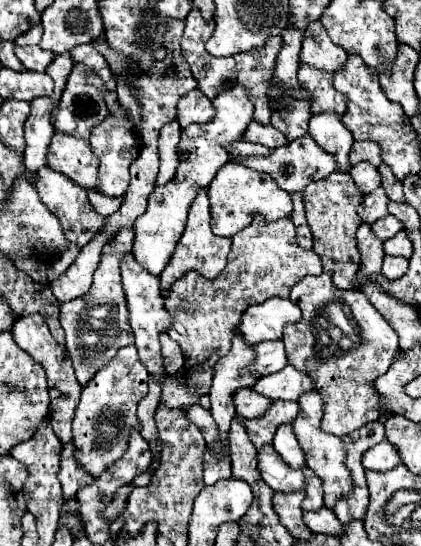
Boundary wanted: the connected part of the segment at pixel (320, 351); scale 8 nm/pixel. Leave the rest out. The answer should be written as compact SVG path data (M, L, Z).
M322 273L316 277L306 277L292 287L290 301L296 303L302 311L302 319L296 323L288 323L284 327L284 347L288 355L288 363L298 371L306 373L314 381L314 389L320 393L324 401L324 415L320 421L320 429L324 433L344 437L352 431L364 427L366 423L380 419L380 401L374 391L374 379L384 375L398 355L398 335L386 323L386 319L372 307L372 303L364 295L352 295L352 291L342 291L334 287L332 275Z

